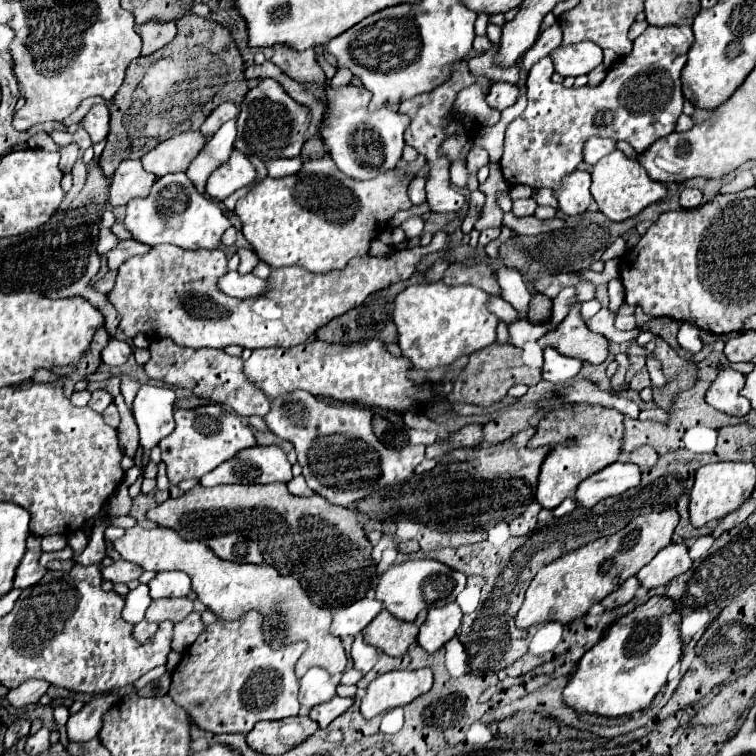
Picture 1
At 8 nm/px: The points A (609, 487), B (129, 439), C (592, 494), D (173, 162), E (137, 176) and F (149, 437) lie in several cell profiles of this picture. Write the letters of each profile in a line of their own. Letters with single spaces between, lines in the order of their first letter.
A C
B
D
E
F

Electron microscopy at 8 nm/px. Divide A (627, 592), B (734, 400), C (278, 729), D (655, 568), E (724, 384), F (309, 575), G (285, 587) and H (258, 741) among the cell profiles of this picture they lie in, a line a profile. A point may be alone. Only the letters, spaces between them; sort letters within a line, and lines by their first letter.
A
B E
C H
D
F
G

